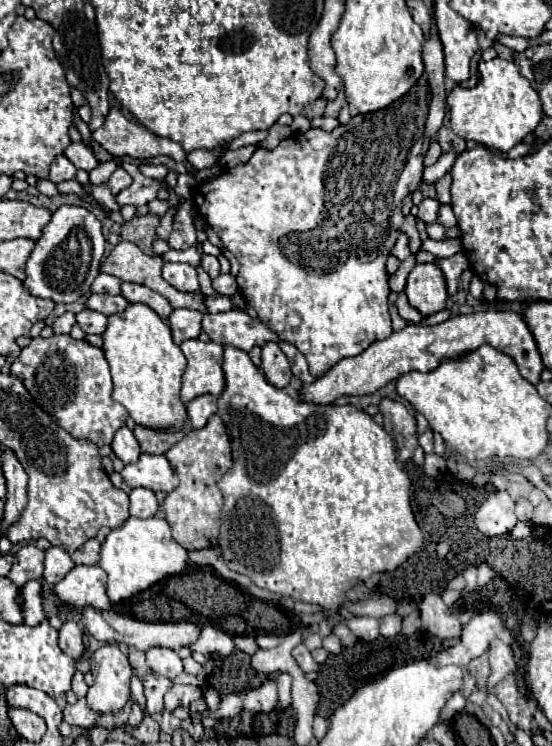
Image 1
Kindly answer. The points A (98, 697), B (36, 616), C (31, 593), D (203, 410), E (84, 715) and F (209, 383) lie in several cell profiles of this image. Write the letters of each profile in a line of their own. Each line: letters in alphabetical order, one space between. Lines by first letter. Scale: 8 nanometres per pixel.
A
B C
D
E
F

